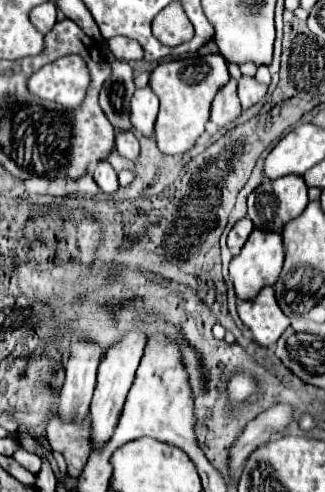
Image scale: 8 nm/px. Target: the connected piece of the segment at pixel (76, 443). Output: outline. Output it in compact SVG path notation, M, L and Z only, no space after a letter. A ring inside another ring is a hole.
M58 416L48 422L48 444L52 450L60 452L68 466L68 476L80 476L84 470L88 456L90 456L90 428L88 424L82 426L64 426Z

